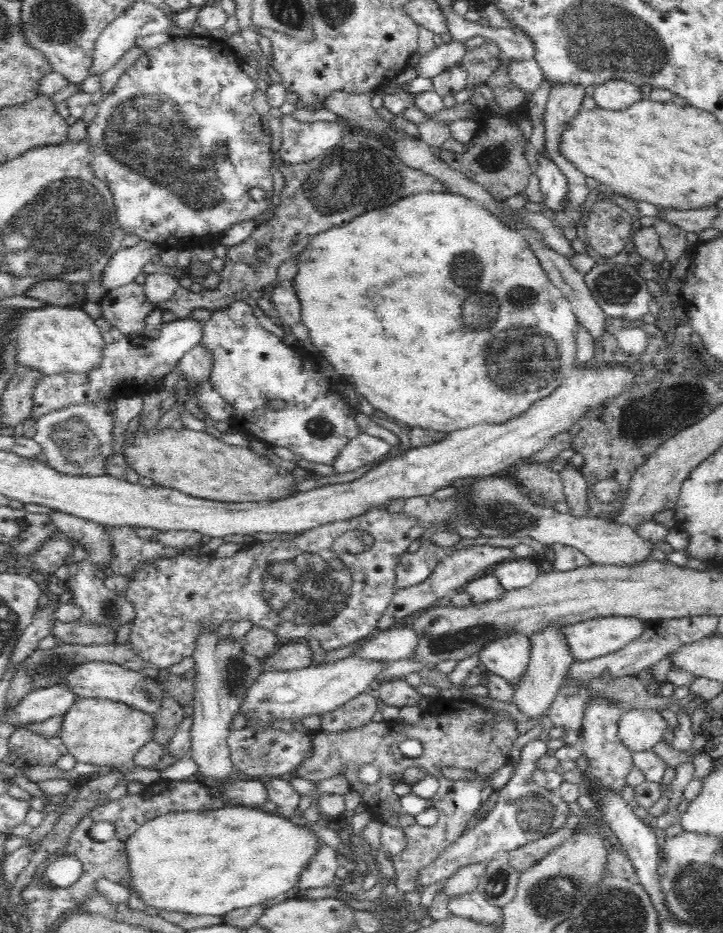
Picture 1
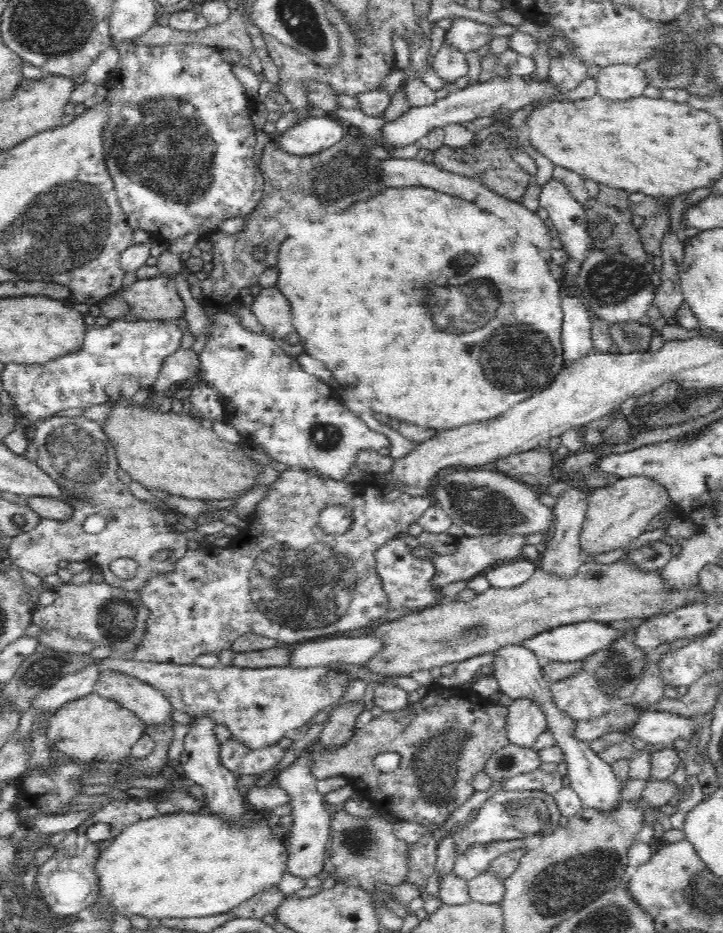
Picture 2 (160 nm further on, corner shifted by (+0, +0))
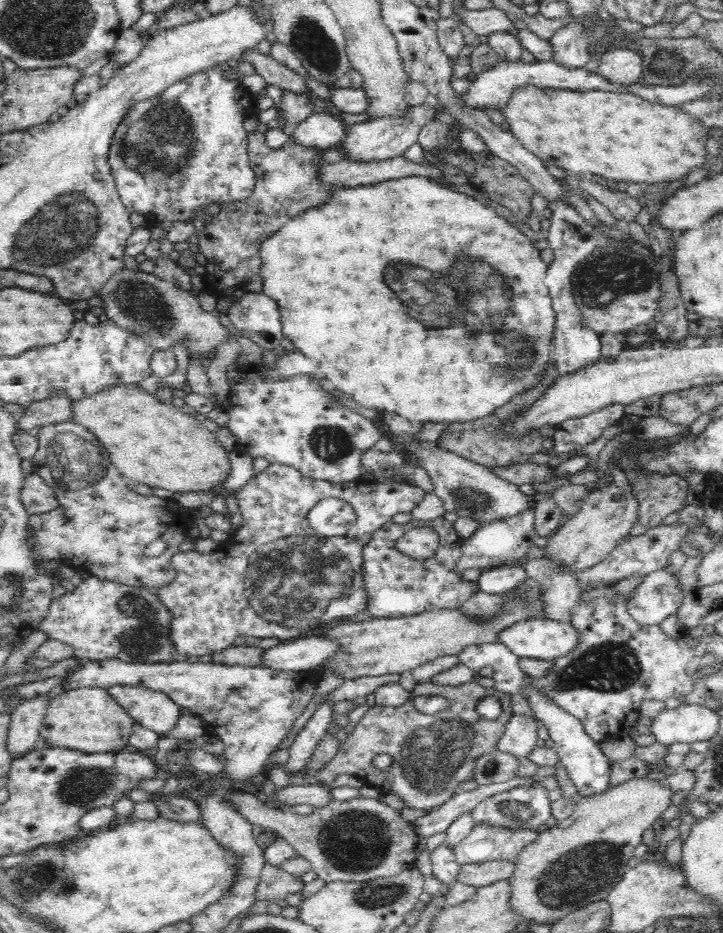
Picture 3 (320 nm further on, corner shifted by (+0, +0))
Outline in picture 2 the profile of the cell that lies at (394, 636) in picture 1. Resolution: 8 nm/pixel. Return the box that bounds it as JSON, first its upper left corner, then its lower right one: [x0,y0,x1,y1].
[292,637,386,667]

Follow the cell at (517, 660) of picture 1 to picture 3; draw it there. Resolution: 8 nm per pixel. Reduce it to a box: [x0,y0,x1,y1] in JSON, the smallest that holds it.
[519,673,611,799]

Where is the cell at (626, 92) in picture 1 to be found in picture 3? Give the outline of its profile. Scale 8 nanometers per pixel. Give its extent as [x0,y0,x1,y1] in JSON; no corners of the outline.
[597,48,643,87]

